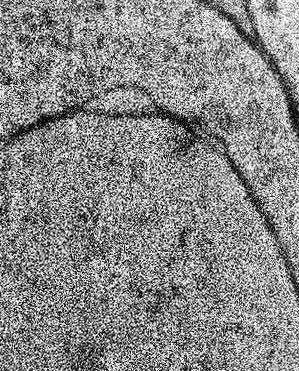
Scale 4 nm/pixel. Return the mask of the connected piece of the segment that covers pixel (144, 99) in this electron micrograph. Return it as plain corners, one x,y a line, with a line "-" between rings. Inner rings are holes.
118,81
116,85
104,85
104,89
96,89
96,93
88,93
88,97
84,97
84,101
78,101
76,105
60,110
60,113
43,117
42,121
45,125
52,125
51,121
59,121
61,116
80,117
80,113
84,113
88,117
164,117
164,121
172,121
172,125
180,125
180,129
184,129
184,133
188,133
188,137
192,137
192,141
200,141
200,145
208,145
208,149
212,149
212,153
220,153
220,157
224,157
224,161
228,161
228,165
232,165
232,173
236,173
236,177
240,177
240,185
244,185
244,193
248,193
250,207
263,211
264,205
257,199
256,193
252,193
252,185
248,185
248,177
244,177
244,173
240,173
240,165
236,165
236,161
232,161
232,153
228,153
228,145
224,145
224,141
220,141
220,137
216,137
216,133
212,133
212,129
208,129
208,125
204,125
204,121
188,121
188,117
176,117
176,113
168,113
168,110
161,100
156,101
156,96
153,96
153,93
148,93
148,89
144,89
144,85
132,85
132,81

